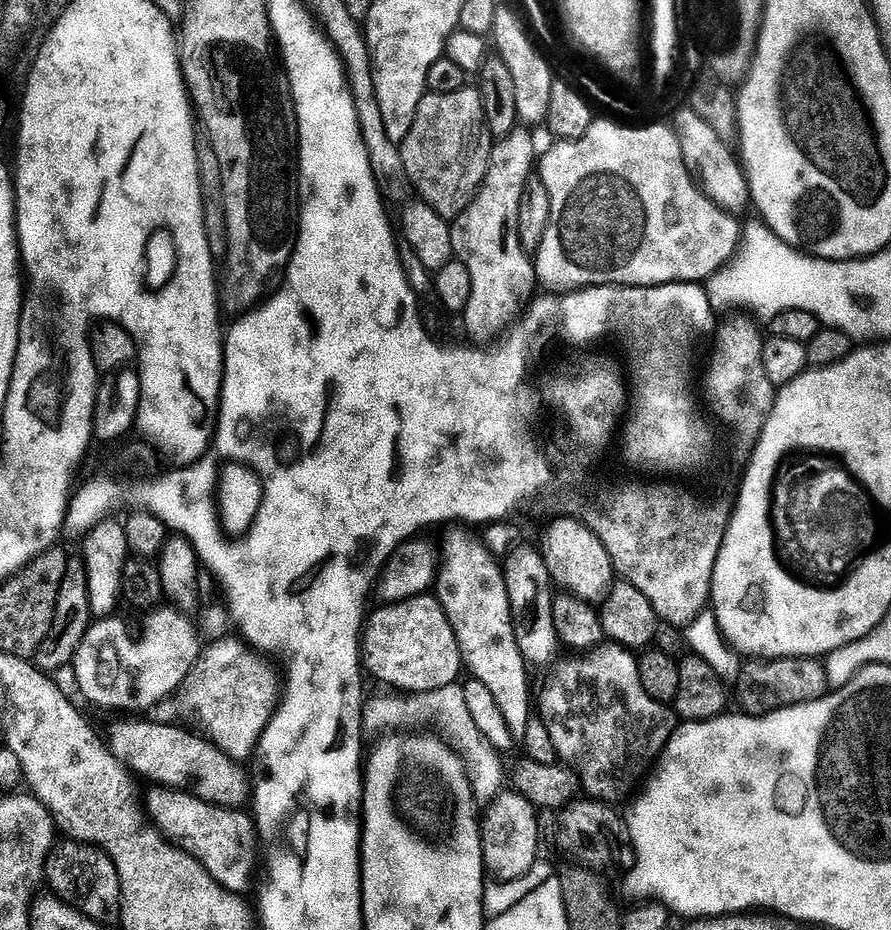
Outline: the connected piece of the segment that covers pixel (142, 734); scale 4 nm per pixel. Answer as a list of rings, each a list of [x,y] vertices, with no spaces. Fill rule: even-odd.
[[[120,718],[116,725],[106,732],[108,749],[119,764],[137,777],[145,776],[156,786],[177,790],[194,790],[195,795],[217,804],[219,808],[240,810],[250,800],[248,776],[241,765],[216,747],[211,740],[195,731],[175,728],[172,724],[155,724],[144,718]]]

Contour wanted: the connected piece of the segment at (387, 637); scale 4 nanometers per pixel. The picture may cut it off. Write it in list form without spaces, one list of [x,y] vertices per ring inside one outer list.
[[[425,594],[422,596],[415,596],[409,600],[403,600],[397,604],[384,604],[383,606],[380,606],[380,609],[378,609],[376,613],[375,612],[376,609],[371,613],[370,619],[367,621],[366,633],[362,638],[362,660],[366,665],[367,671],[369,668],[369,670],[372,671],[382,683],[389,684],[389,686],[392,687],[389,689],[399,690],[404,694],[426,692],[430,690],[438,690],[440,687],[450,686],[451,684],[457,683],[457,681],[461,679],[461,677],[459,677],[460,668],[462,672],[462,669],[465,667],[466,663],[464,655],[461,652],[461,639],[458,635],[458,628],[457,625],[452,622],[451,618],[447,614],[447,610],[444,609],[441,601],[437,599],[435,595]]]

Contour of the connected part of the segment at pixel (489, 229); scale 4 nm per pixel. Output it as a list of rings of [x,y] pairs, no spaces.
[[[514,139],[497,146],[496,153],[490,156],[480,196],[473,195],[464,213],[454,221],[452,237],[456,252],[468,265],[472,288],[528,288],[528,284],[538,284],[536,265],[520,233],[520,209],[534,172],[534,156],[532,160],[531,150]]]

